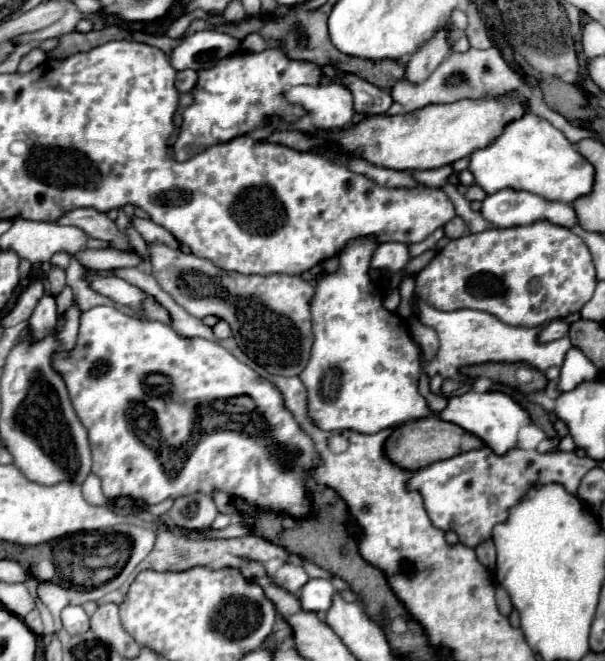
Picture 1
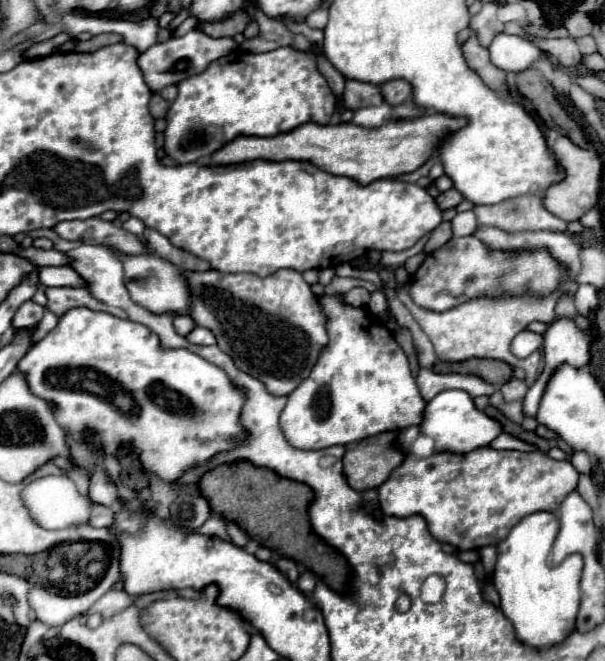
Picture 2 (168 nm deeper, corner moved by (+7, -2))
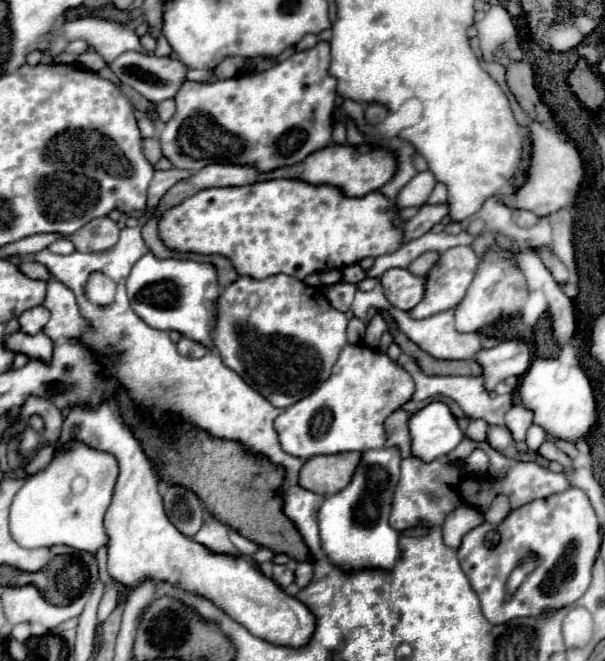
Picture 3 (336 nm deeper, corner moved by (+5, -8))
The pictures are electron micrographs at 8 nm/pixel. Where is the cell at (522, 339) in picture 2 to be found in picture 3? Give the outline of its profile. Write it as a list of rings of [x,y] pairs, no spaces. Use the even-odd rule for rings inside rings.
[[[505,340],[495,348],[481,350],[477,362],[483,366],[485,388],[493,390],[509,376],[523,376],[531,366],[531,352],[523,340]]]

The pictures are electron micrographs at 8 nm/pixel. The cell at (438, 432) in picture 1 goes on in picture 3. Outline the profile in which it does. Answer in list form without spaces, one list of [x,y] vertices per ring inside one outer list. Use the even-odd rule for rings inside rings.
[[[361,452],[313,456],[301,468],[299,484],[315,494],[331,496],[335,492],[341,492],[353,480],[359,460],[361,460]]]

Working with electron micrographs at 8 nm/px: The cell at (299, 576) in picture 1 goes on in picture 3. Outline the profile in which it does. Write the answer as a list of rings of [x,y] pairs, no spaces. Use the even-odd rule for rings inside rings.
[[[273,564],[273,566],[269,568],[269,572],[273,574],[273,580],[275,580],[279,586],[283,586],[283,588],[287,588],[289,584],[293,584],[293,580],[295,580],[295,574],[293,574],[293,570],[289,570],[287,566]]]

